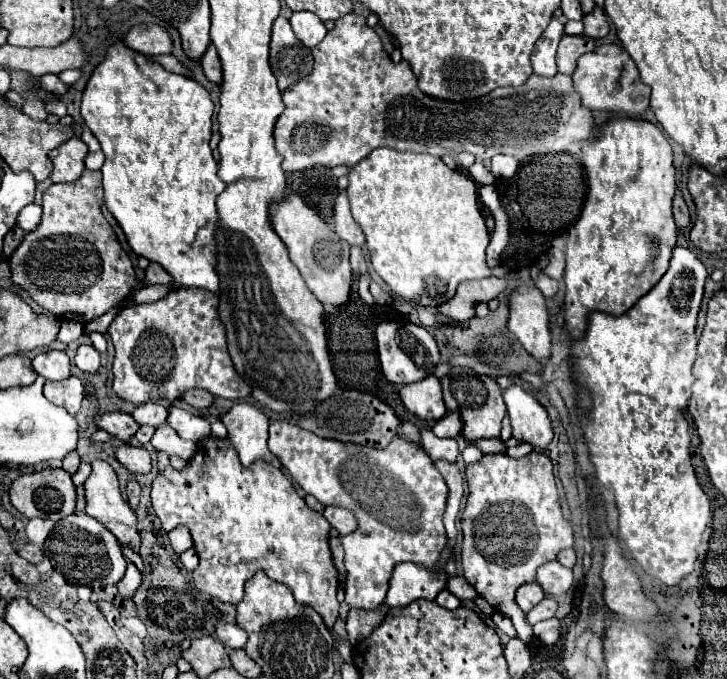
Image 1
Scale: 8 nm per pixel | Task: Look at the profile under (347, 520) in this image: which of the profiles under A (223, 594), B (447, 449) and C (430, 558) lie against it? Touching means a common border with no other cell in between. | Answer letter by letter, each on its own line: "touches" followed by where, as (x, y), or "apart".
A: touches (326, 519)
B: apart
C: touches (351, 511)

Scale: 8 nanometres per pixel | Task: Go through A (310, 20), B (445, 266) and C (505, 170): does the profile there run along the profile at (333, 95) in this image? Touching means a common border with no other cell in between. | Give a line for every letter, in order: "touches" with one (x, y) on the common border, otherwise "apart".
A: touches (320, 41)
B: touches (399, 151)
C: touches (504, 154)

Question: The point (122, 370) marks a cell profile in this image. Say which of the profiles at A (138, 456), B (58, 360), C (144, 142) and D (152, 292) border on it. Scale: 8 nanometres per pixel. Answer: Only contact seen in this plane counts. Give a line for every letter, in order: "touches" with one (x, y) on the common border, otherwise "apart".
A: apart
B: apart
C: touches (197, 287)
D: touches (151, 302)

